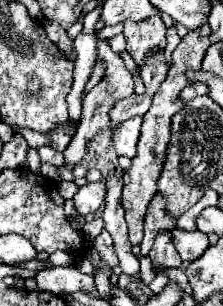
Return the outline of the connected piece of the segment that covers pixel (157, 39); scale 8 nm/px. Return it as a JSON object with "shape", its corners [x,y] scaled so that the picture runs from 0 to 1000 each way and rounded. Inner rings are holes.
{"shape":[[[686,52],[677,65],[641,65],[623,78],[587,78],[570,65],[552,118],[570,131],[570,170],[596,183],[623,222],[668,170],[740,157],[740,78],[722,52]]]}

